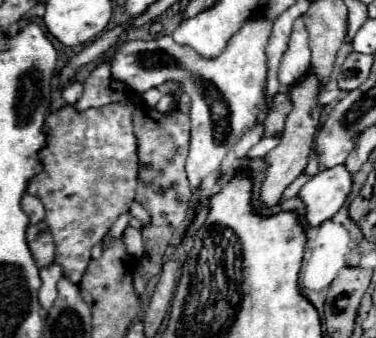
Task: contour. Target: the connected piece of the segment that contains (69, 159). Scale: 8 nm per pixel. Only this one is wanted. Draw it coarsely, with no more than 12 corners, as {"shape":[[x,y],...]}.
{"shape":[[131,103],[45,119],[55,263],[81,281],[135,199]]}

